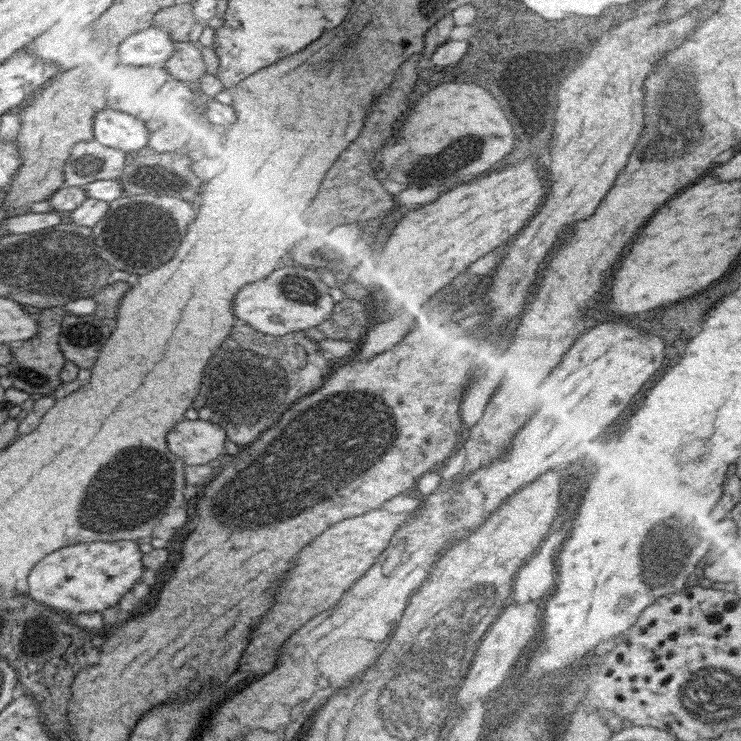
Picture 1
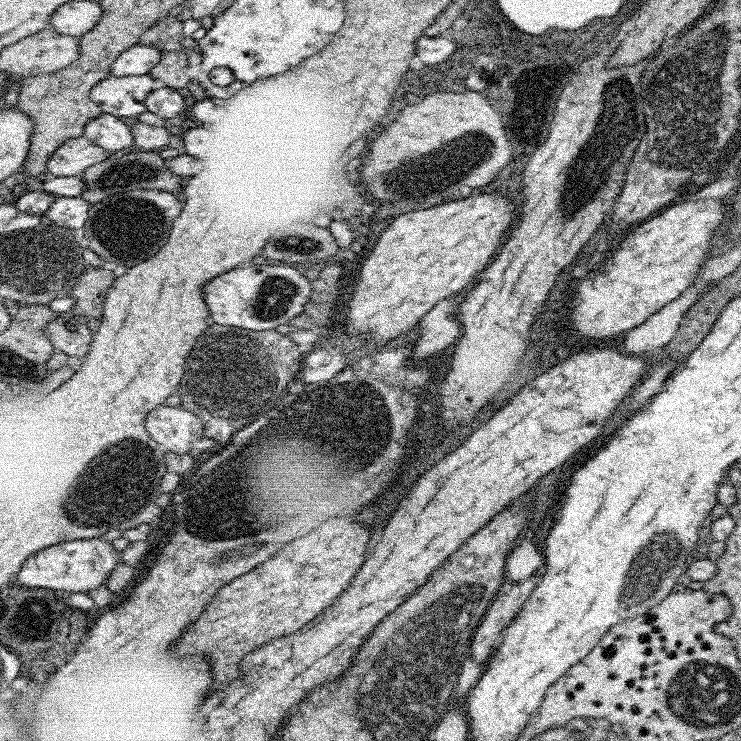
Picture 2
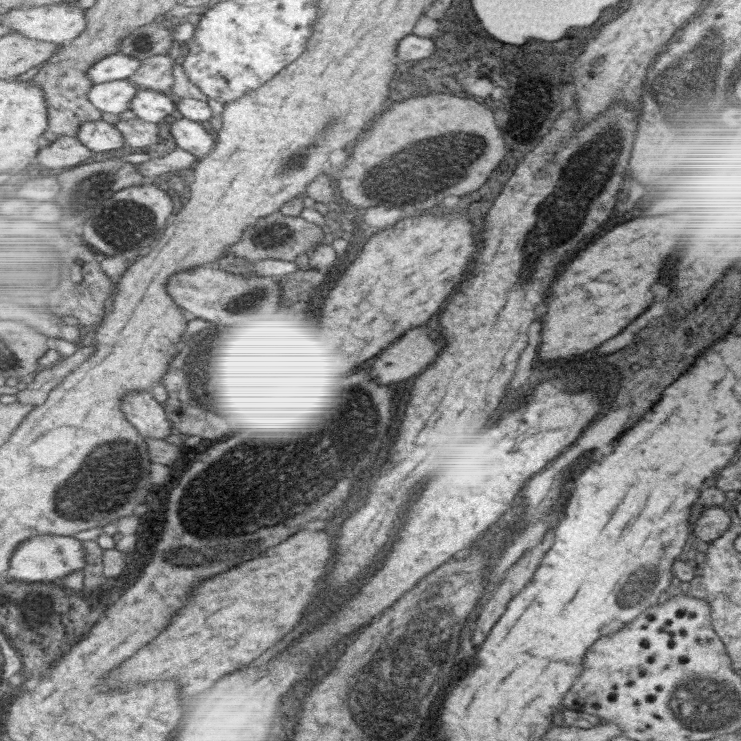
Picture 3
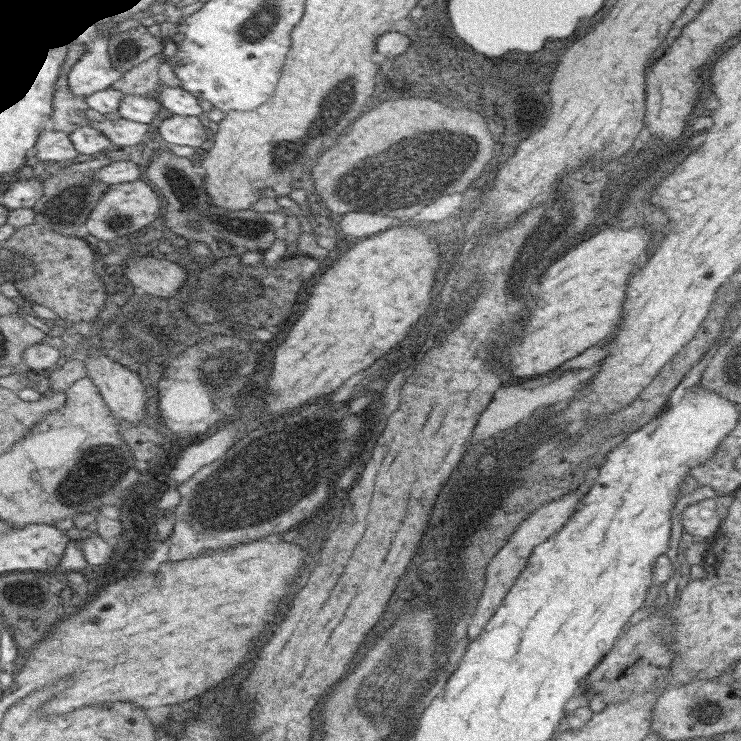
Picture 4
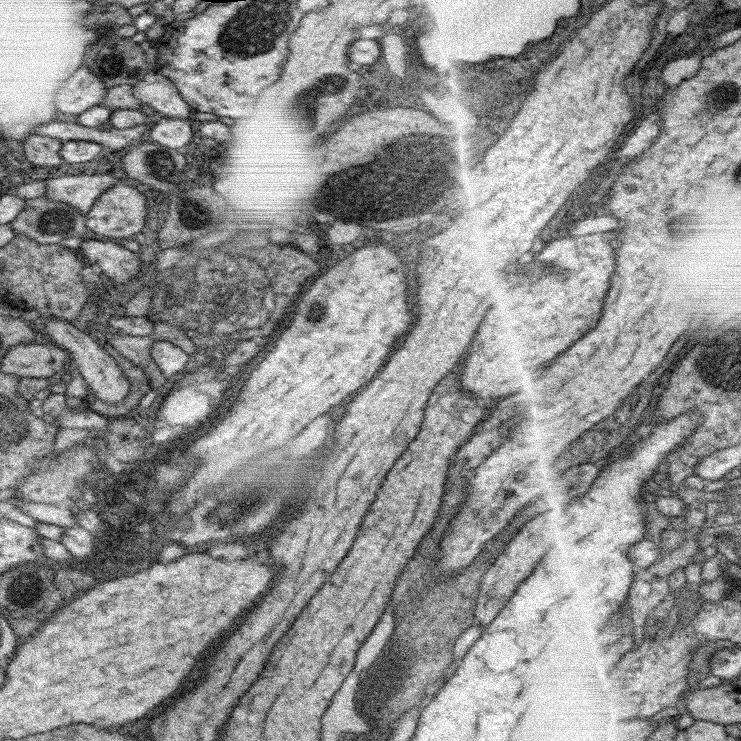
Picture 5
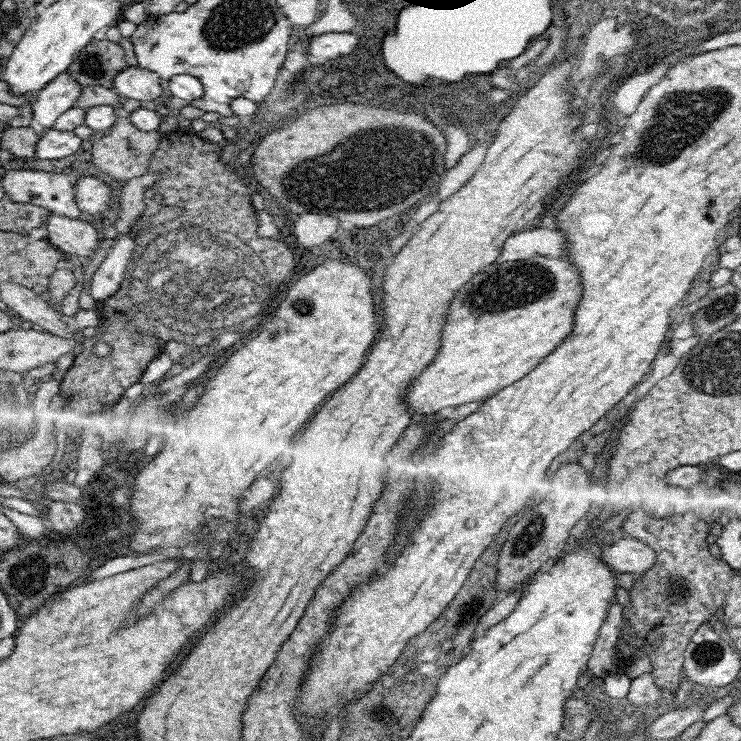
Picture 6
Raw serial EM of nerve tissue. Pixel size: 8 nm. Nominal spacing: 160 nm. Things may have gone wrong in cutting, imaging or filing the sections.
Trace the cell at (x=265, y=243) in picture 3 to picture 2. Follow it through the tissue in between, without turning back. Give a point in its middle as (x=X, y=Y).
(x=301, y=242)

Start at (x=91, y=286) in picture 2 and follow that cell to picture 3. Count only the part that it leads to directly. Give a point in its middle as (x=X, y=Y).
(x=86, y=301)

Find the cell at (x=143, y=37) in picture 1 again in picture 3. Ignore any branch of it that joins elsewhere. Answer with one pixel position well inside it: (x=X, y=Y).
(x=120, y=67)

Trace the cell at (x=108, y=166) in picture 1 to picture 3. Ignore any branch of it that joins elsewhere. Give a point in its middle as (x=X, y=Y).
(x=67, y=153)

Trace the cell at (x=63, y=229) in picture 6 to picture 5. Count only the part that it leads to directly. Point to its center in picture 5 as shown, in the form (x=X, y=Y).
(x=120, y=265)

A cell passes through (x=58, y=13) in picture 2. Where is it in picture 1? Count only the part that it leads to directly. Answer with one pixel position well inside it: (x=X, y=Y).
(x=84, y=7)

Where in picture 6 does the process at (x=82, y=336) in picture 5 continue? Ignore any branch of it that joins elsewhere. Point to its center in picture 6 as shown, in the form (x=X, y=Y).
(x=21, y=300)

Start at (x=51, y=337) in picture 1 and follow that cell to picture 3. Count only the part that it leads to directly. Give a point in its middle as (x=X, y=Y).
(x=4, y=348)

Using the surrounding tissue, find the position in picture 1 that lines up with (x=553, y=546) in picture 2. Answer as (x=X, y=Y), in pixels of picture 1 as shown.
(x=558, y=550)

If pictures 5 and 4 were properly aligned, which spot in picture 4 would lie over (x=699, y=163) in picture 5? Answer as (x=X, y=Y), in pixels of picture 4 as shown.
(x=701, y=170)

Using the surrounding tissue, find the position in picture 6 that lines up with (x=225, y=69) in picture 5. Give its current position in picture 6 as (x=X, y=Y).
(x=215, y=61)

